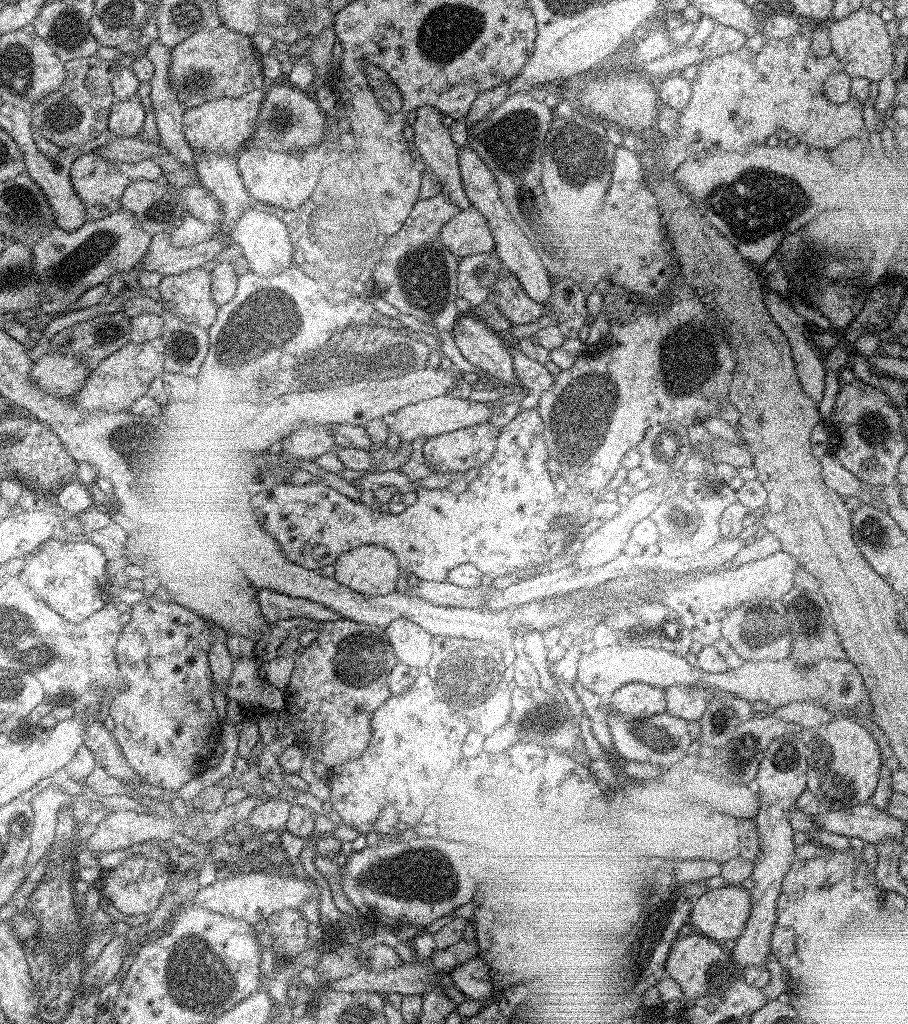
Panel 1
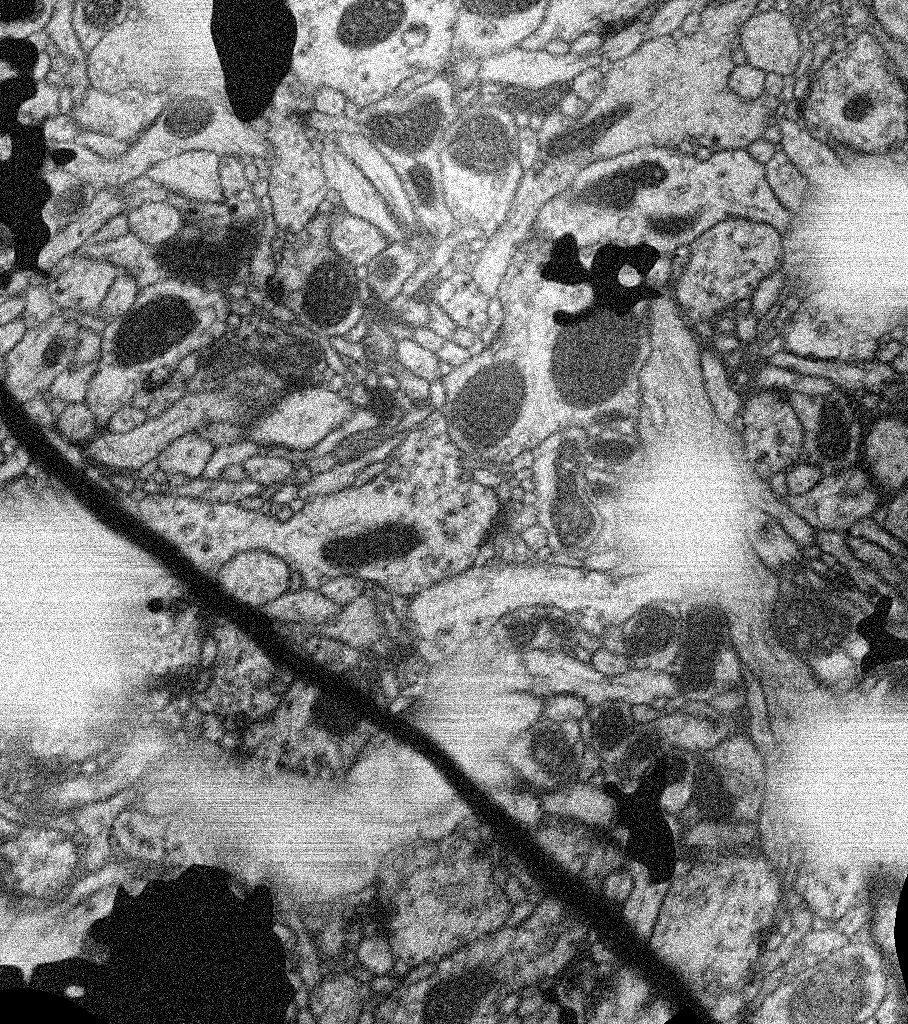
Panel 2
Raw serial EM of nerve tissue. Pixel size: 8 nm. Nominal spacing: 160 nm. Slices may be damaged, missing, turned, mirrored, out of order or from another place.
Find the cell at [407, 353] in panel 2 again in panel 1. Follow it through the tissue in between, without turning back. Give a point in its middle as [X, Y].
[530, 374]

